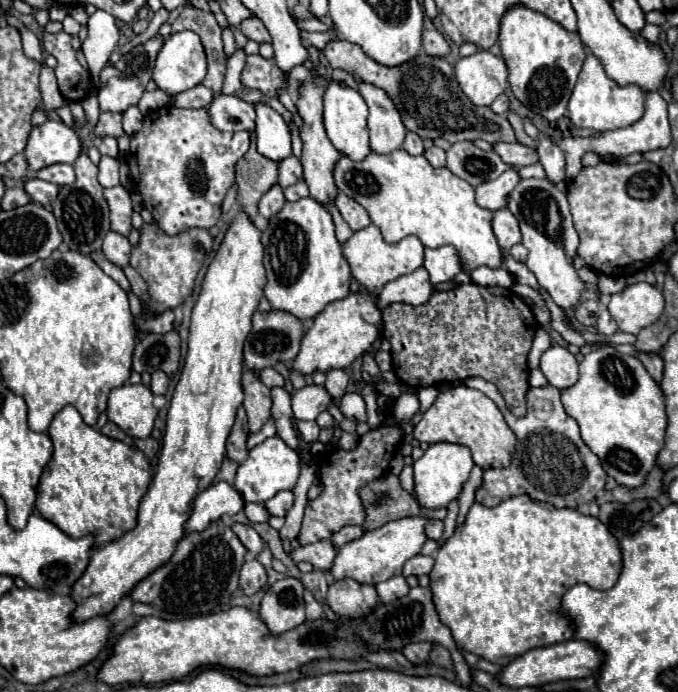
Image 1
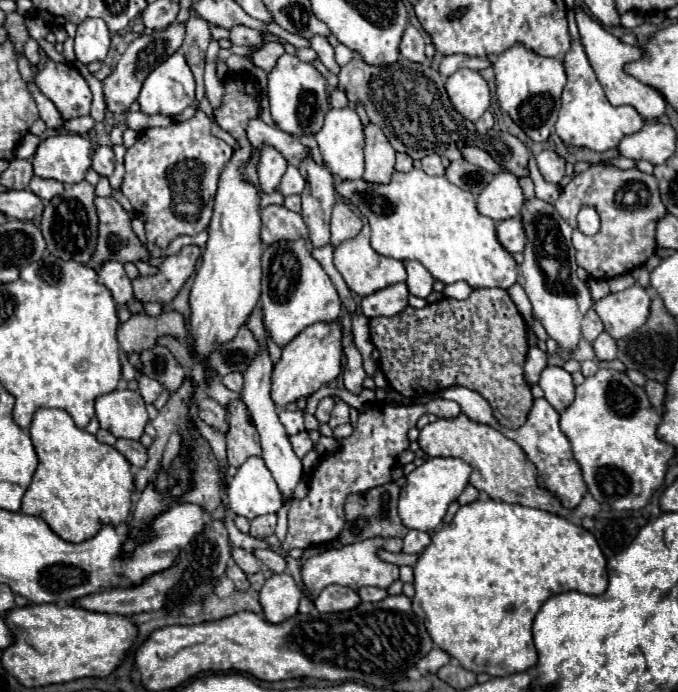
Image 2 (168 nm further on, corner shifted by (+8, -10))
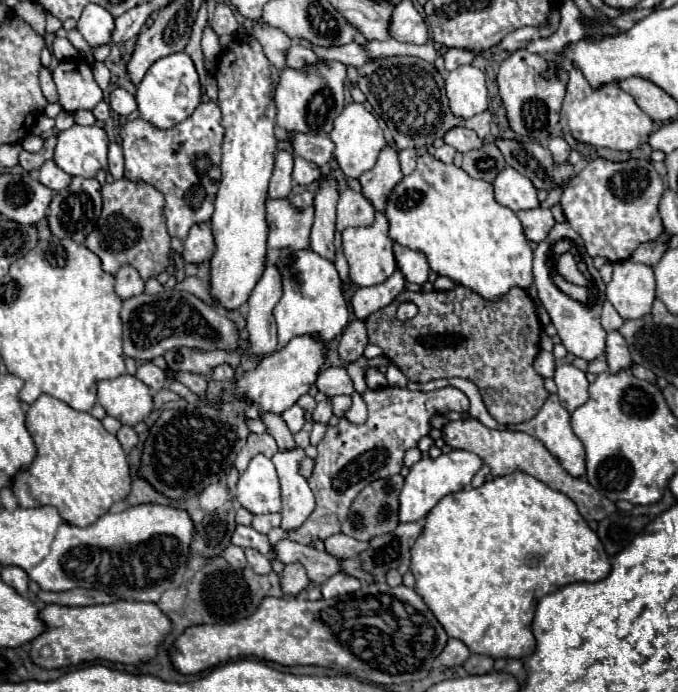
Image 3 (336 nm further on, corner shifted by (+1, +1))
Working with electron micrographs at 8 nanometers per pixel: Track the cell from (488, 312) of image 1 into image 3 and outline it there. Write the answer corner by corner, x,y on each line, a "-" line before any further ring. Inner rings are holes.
463,285
451,291
421,291
421,293
403,291
391,305
371,313
365,319
365,325
369,333
369,343
379,345
385,357
391,363
395,363
409,381
427,383
439,377
469,379
479,387
489,413
495,417
495,421
503,425
529,421
531,417
535,417
535,413
543,407
545,399
549,397
547,389
543,387
543,377
533,369
533,359
539,353
541,323
539,323
535,305
525,289
513,287
497,301
483,299
479,293
-
405,301
415,303
419,311
413,319
399,321
397,307

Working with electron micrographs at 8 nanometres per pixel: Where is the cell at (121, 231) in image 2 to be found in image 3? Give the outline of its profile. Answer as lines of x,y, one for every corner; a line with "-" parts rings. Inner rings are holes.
127,179
103,185
101,195
103,213
85,245
101,259
103,269
115,275
121,265
129,263
145,279
161,273
167,267
171,253
171,237
163,221
163,195
157,189
151,189
151,185
139,185

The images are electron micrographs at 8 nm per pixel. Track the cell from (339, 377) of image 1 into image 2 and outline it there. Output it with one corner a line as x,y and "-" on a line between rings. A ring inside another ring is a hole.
328,396
328,398
322,398
320,404
318,404
318,410
316,410
316,420
320,424
326,424
330,420
330,412
334,408
334,400

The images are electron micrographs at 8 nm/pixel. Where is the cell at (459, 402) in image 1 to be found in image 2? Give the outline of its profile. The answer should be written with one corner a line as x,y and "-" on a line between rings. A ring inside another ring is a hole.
460,414
454,420
438,418
436,422
424,426
420,430
418,444
428,456
460,458
460,460
468,462
472,466
470,484
474,488
478,488
480,492
484,492
486,496
494,498
494,500
516,502
516,504
522,504
522,506
548,510
548,512
560,514
560,516
574,514
574,510
564,508
552,492
538,486
536,466
524,456
524,450
514,440
506,438
502,432
498,432
490,426
476,424
476,422
468,420
464,414

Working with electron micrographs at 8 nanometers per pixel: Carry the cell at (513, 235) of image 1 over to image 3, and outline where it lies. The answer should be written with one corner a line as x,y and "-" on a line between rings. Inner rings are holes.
535,207
535,209
527,209
527,211
517,211
515,215
523,225
525,237
535,243
543,241
543,237
547,237
547,233
549,233
551,225
555,225
551,209

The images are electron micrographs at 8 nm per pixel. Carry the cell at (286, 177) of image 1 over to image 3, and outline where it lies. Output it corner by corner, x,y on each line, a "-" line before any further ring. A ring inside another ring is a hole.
295,157
295,167
293,167
293,181
307,187
313,181
321,177
321,169
317,165
311,165
309,161
303,161
301,157

